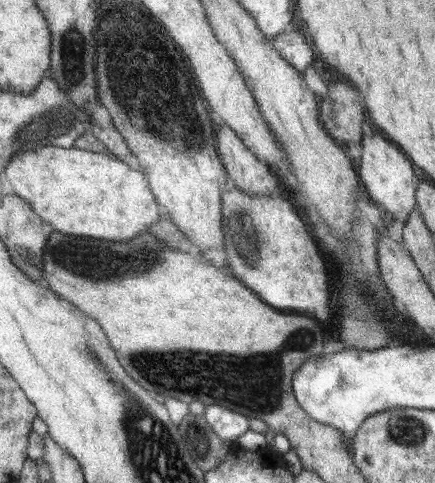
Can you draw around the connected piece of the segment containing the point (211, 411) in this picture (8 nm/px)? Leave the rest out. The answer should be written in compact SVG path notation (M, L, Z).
M207 405L201 419L205 419L205 423L213 429L213 433L223 441L235 443L235 439L239 439L241 435L245 435L249 431L247 415L229 411L221 405Z

